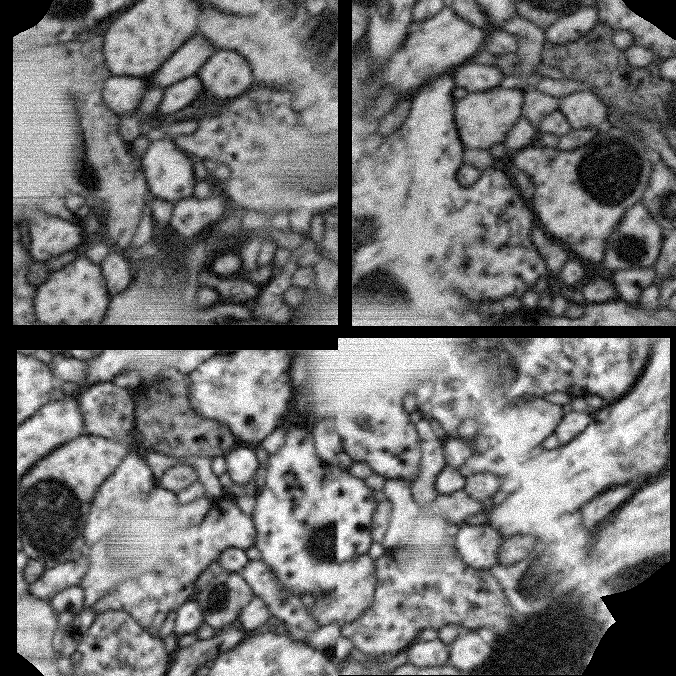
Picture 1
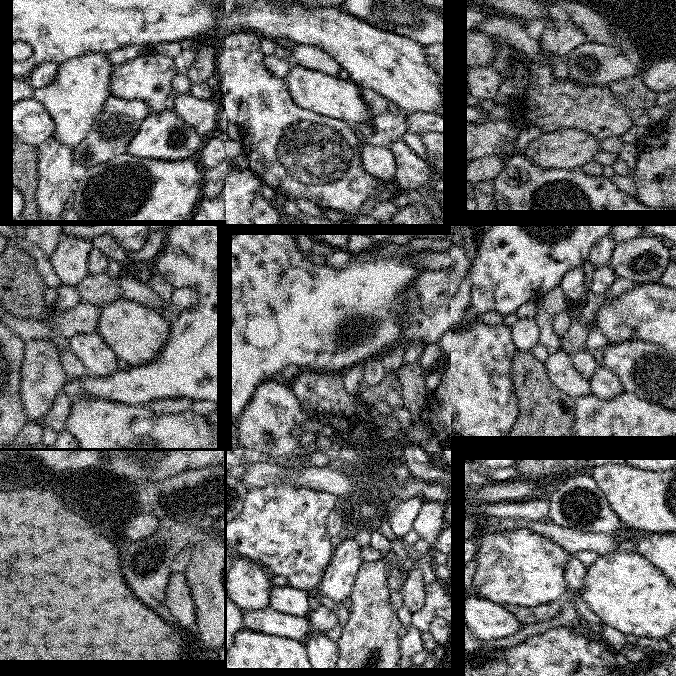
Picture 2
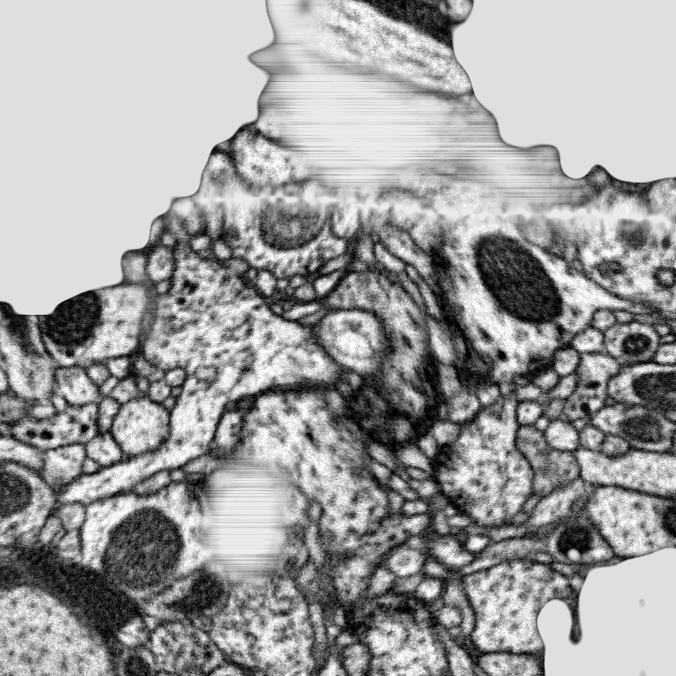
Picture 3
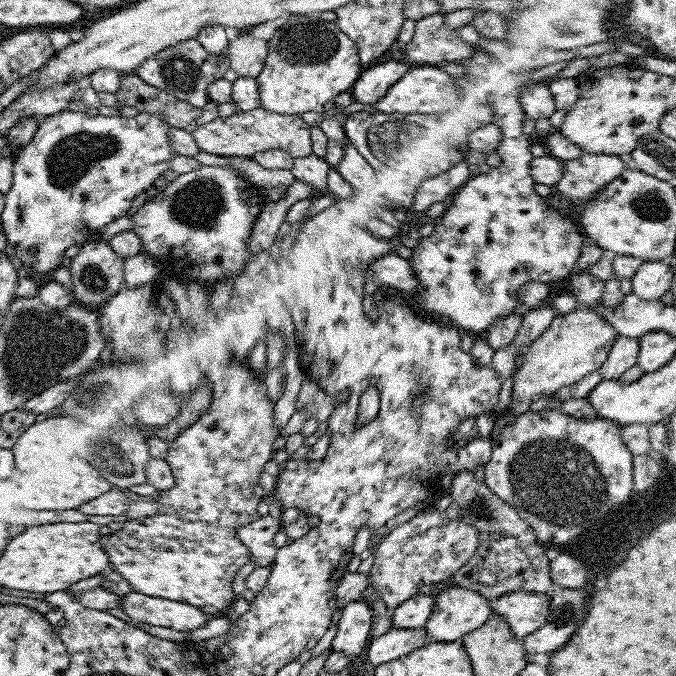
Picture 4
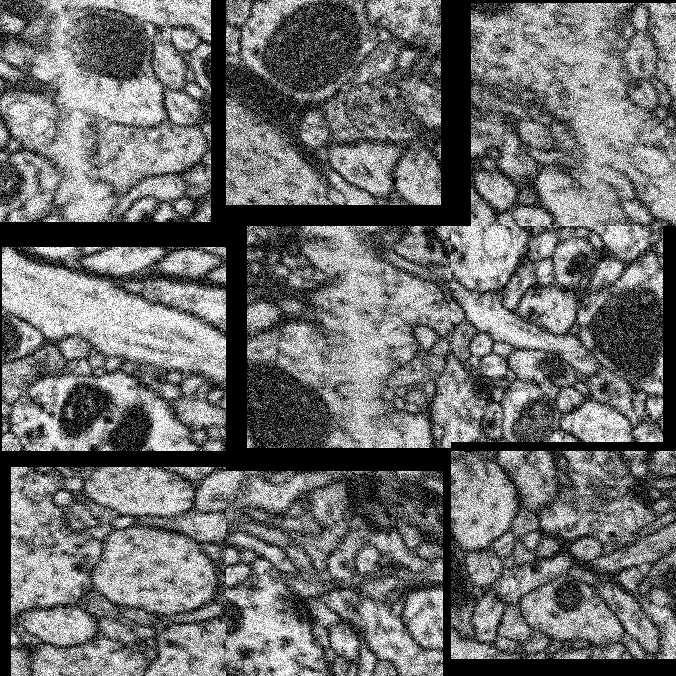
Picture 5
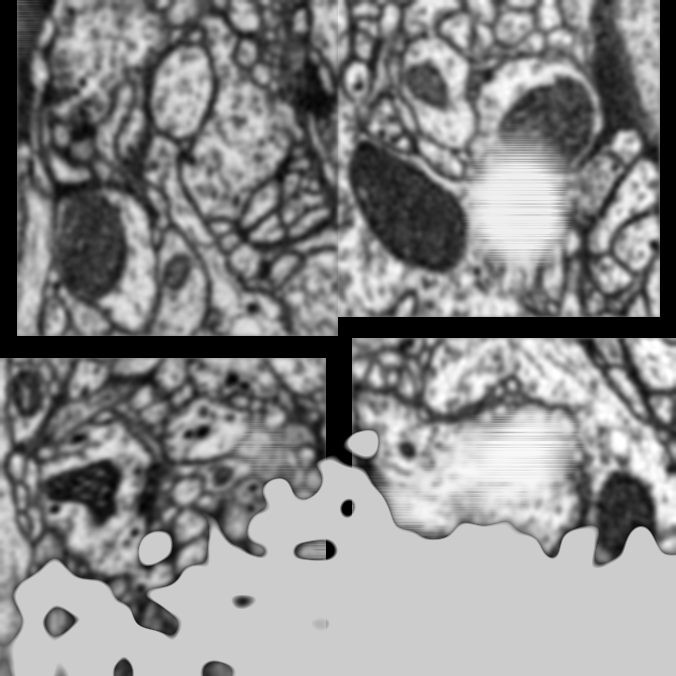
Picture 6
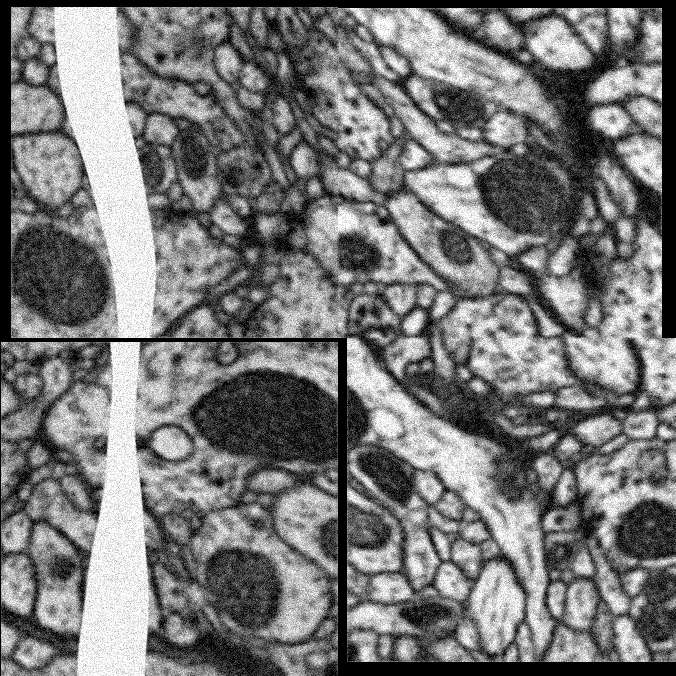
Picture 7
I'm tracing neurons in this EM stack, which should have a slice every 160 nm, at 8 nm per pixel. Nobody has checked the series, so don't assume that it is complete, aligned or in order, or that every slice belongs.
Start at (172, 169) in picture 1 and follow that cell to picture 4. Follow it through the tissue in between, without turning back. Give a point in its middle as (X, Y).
(353, 632)

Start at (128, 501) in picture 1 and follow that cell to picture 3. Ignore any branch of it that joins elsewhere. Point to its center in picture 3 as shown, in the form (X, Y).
(662, 474)

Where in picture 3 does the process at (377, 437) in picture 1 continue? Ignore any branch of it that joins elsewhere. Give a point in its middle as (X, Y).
(236, 353)

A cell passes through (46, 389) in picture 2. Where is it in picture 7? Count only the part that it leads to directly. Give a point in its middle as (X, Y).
(379, 471)

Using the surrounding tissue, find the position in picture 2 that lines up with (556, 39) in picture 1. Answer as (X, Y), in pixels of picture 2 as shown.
(23, 310)

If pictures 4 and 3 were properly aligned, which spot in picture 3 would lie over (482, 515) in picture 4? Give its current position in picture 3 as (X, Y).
(214, 602)

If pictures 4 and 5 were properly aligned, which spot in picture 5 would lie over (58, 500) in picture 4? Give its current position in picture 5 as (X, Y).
(137, 501)

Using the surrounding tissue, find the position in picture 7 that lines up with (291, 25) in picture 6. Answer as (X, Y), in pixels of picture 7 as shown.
(560, 451)

